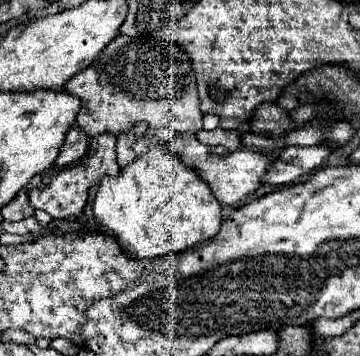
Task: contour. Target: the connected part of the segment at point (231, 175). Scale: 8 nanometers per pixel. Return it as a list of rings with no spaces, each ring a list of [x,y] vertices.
[[[177,134],[171,142],[167,142],[167,150],[171,154],[175,154],[175,158],[181,158],[191,170],[195,170],[221,204],[235,204],[241,198],[245,198],[247,194],[251,194],[253,190],[257,190],[261,186],[263,174],[271,166],[269,158],[265,158],[263,154],[257,154],[257,152],[249,152],[249,150],[235,150],[227,158],[219,158],[219,156],[211,154],[209,152],[211,146],[201,144],[195,138],[195,134]]]

